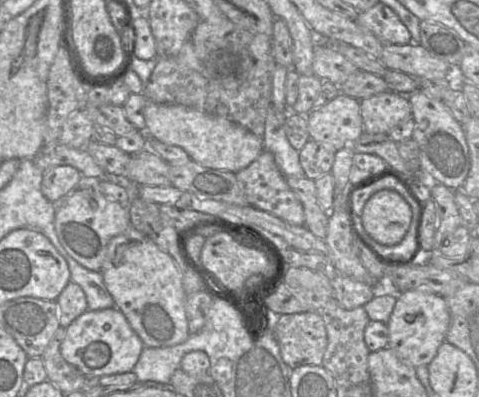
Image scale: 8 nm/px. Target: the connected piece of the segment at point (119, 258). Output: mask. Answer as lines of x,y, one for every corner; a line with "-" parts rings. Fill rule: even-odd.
130,226
107,245
100,270
115,307
127,318
145,347
171,347
186,341
188,330
182,272
173,257

